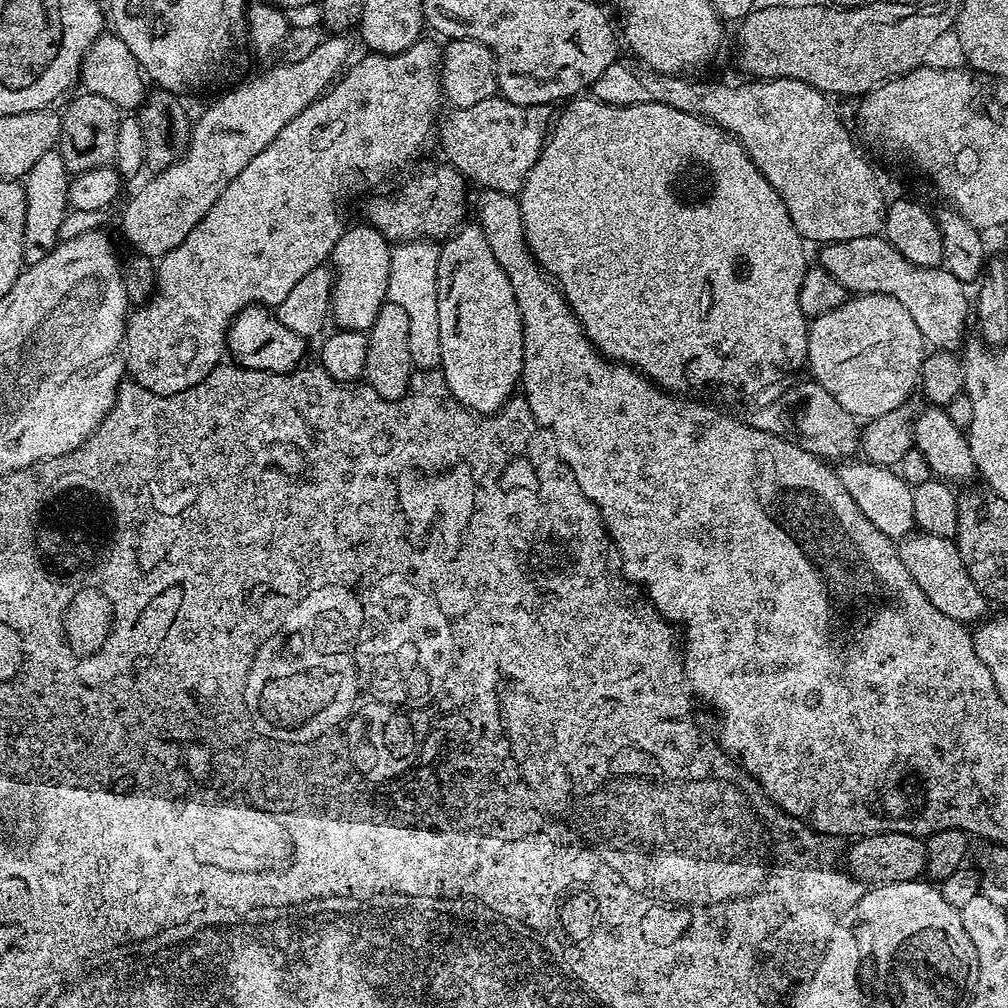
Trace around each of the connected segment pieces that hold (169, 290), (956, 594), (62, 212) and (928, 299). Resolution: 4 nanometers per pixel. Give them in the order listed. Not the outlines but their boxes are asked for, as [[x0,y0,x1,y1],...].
[[123,38,442,396],[898,530,990,626],[22,150,70,264],[819,235,970,350]]

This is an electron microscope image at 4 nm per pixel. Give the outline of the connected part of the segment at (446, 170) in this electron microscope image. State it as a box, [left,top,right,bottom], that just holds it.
[365,164,467,243]

